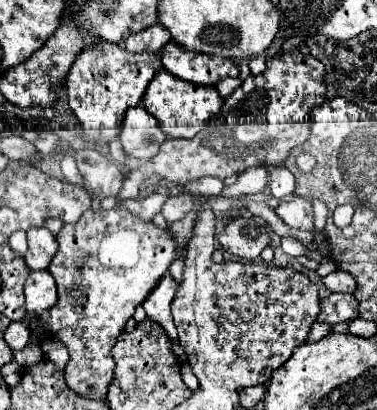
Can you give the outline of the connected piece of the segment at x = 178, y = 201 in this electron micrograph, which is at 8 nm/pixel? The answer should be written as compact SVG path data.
M176 194L176 196L168 196L164 206L162 206L162 216L166 218L168 224L182 220L194 206L194 200L190 194Z

